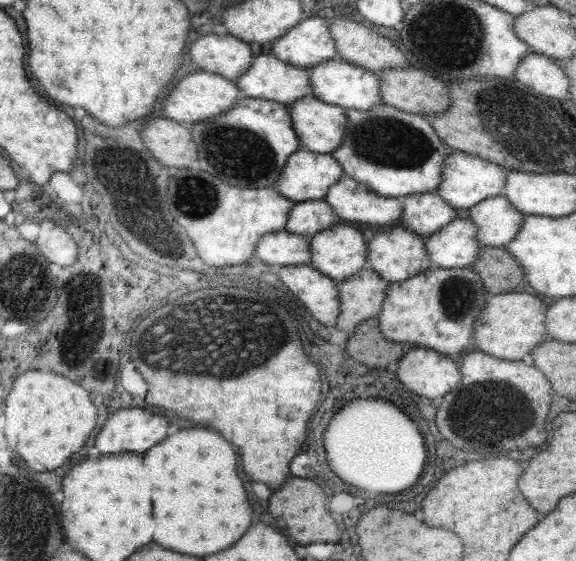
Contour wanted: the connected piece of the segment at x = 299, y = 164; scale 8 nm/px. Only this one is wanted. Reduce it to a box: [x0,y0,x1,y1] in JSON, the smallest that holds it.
[275,148,342,203]

